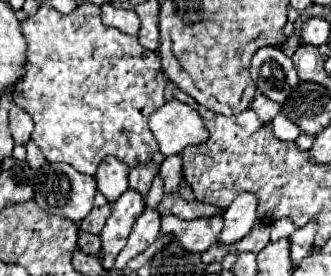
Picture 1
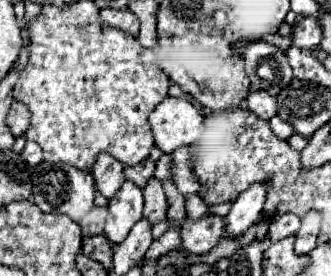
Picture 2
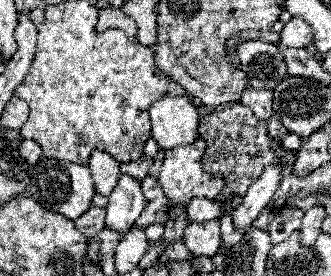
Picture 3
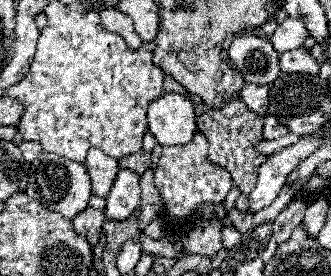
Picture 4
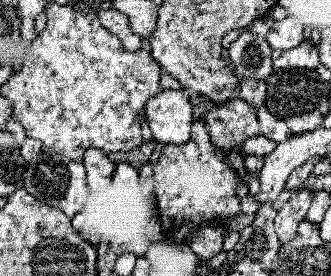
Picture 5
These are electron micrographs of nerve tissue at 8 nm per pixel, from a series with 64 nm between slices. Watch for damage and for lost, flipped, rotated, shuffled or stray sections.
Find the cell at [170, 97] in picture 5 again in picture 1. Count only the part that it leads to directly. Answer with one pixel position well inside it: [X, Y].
[177, 126]

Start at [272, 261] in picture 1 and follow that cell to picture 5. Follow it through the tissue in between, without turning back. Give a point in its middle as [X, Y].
[306, 269]

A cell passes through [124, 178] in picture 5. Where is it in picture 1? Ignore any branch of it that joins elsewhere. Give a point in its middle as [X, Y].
[131, 206]

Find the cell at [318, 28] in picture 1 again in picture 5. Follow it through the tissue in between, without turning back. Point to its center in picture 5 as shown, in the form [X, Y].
[288, 33]

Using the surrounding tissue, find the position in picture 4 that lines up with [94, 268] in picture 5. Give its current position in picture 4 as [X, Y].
[94, 268]

